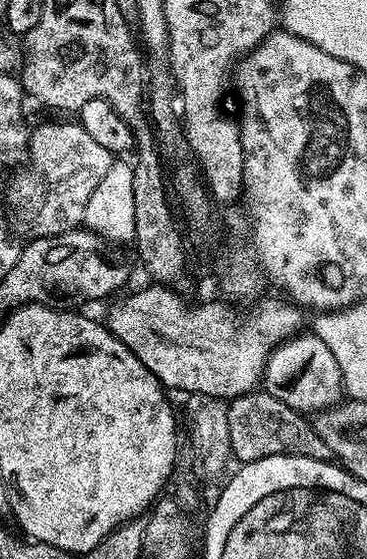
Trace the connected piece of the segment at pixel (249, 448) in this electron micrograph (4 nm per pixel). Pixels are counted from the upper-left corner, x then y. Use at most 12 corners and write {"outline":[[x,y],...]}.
{"outline":[[266,391],[230,398],[229,453],[332,460],[314,424]]}

